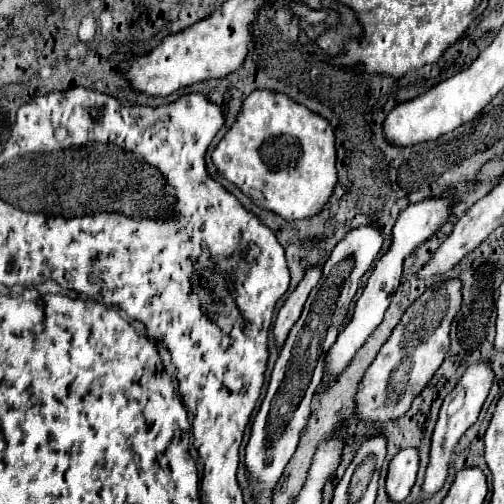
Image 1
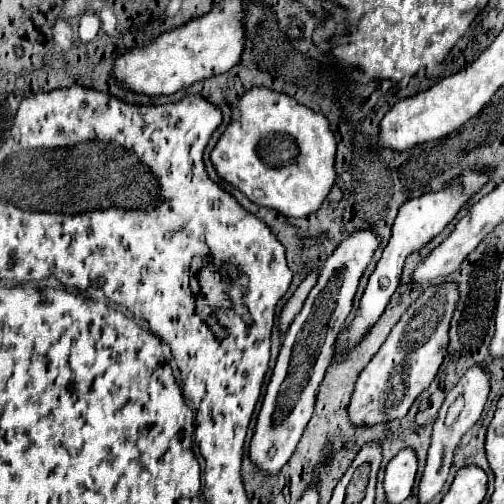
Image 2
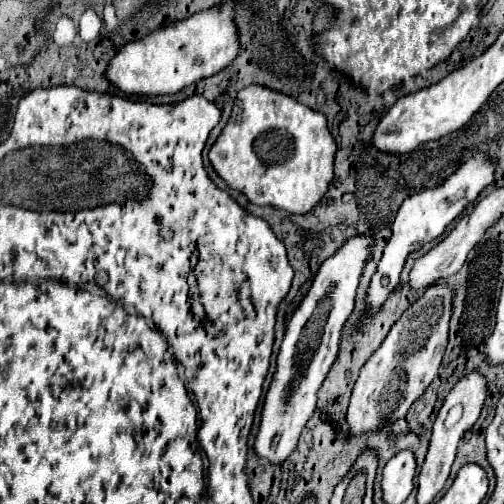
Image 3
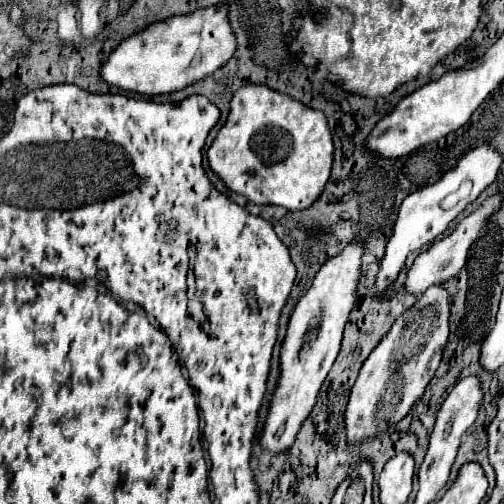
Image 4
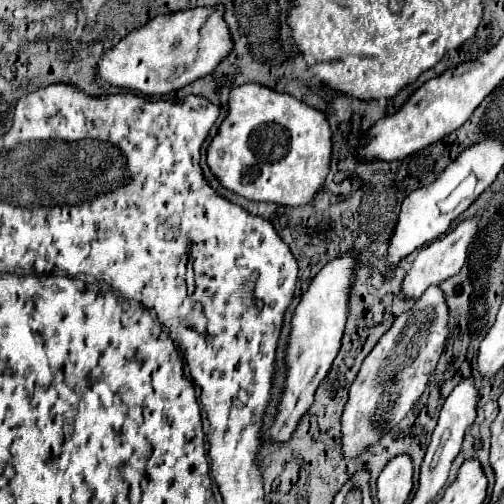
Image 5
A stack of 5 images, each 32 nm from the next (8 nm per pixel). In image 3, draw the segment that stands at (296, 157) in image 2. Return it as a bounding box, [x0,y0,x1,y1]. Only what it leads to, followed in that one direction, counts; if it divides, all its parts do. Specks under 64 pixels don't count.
[208,84,336,214]

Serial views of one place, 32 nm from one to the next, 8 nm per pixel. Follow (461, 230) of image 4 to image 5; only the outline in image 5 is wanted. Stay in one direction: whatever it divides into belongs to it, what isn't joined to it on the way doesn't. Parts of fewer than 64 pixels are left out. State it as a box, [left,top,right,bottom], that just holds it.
[400,214,480,300]

